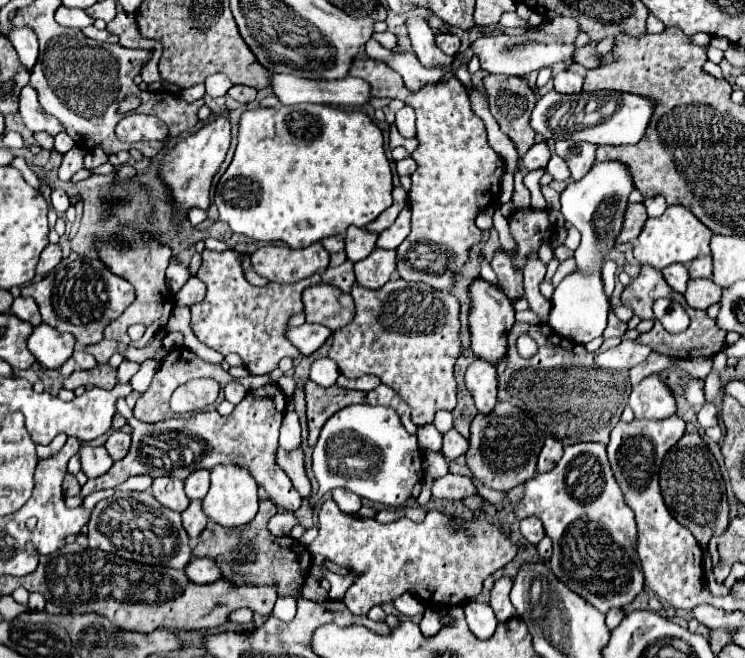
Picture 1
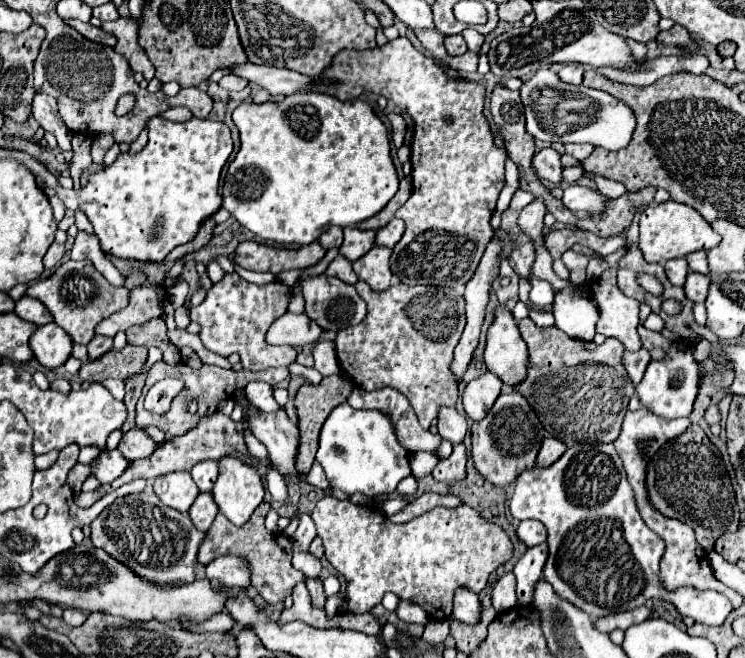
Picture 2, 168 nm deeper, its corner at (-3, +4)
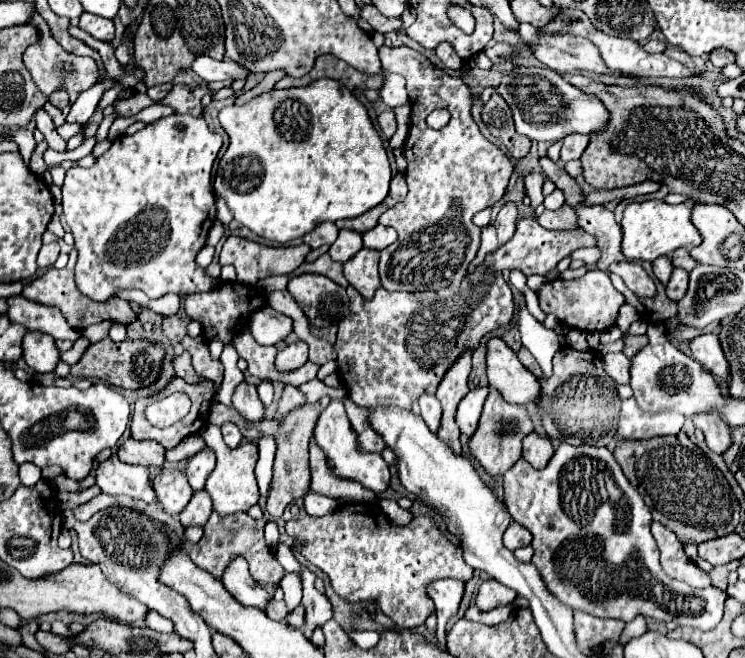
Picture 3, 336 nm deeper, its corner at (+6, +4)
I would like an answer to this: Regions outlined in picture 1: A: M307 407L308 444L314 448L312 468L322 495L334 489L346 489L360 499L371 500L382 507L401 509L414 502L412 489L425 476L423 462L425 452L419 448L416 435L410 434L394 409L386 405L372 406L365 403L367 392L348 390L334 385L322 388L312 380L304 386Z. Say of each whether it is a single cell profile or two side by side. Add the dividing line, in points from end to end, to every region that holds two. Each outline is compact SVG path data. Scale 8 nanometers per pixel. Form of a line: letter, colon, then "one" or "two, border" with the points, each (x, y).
A: two, border (364, 403), (353, 403), (336, 411), (323, 424), (314, 446)

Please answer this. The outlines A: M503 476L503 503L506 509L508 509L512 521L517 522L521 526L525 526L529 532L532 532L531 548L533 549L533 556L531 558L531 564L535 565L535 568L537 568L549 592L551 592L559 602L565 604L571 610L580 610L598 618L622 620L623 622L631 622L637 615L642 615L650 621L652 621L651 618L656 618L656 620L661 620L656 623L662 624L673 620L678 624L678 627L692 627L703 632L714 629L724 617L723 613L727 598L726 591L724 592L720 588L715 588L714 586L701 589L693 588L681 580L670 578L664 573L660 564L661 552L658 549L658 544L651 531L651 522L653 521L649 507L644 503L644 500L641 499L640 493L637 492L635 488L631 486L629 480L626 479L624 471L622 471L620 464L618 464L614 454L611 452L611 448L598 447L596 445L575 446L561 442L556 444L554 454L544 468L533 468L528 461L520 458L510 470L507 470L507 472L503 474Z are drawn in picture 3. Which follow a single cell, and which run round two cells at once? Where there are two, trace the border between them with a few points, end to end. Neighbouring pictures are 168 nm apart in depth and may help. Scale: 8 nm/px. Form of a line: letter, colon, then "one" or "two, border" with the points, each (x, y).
A: one

